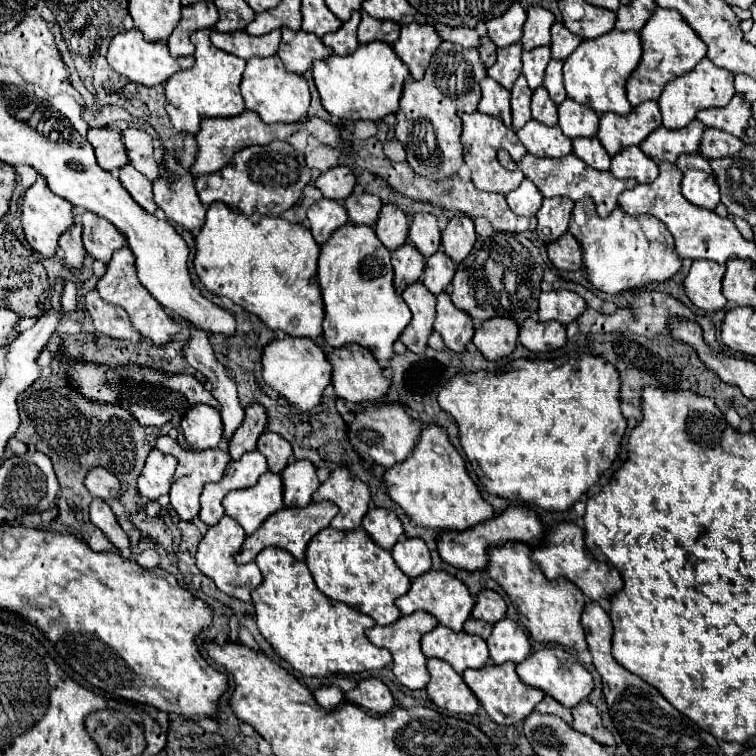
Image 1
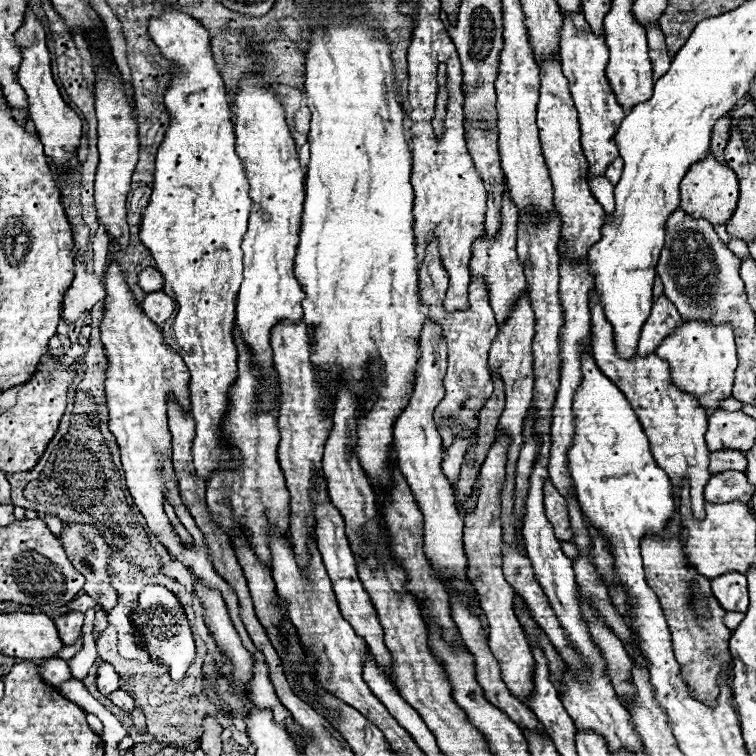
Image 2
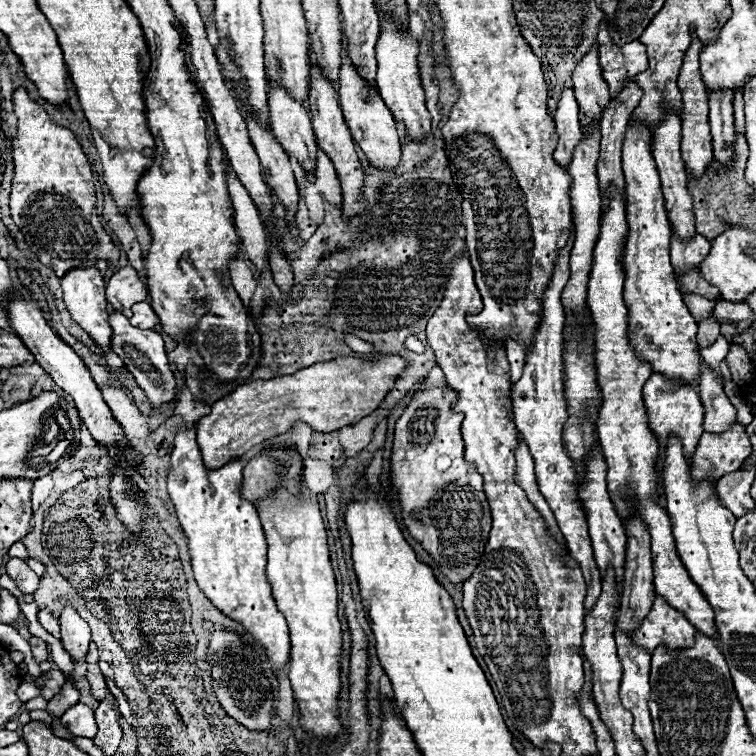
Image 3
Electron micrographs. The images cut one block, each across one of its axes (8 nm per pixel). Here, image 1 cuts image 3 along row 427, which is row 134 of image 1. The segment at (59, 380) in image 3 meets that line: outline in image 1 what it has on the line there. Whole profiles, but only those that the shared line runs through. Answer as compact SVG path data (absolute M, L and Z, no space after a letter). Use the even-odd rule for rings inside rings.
M90 128L86 134L88 142L96 150L96 160L100 168L112 172L118 170L128 162L128 156L124 152L124 144L120 140L120 132L112 128Z

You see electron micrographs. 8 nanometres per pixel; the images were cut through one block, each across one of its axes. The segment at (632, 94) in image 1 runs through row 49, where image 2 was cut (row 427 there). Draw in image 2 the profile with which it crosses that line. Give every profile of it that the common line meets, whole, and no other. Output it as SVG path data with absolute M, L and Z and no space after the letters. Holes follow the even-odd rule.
M590 292L590 310L592 310L592 356L600 370L624 392L628 402L632 404L634 412L640 418L640 424L650 440L652 456L658 462L658 466L670 476L670 482L674 486L674 502L678 508L678 484L682 476L688 476L690 480L690 494L692 494L692 512L696 518L704 518L704 486L708 482L708 448L704 442L706 434L706 410L698 404L698 400L682 392L674 382L670 374L670 364L656 356L638 356L632 358L620 358L616 354L614 344L614 332L604 316L604 308L600 304L600 296L596 292Z

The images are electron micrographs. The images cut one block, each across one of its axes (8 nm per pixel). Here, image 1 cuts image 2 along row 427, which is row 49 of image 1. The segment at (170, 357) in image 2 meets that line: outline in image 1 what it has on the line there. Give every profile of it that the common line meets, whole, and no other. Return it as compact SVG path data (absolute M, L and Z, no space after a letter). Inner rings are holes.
M126 30L120 32L112 38L110 48L108 48L108 64L122 76L130 78L136 84L144 84L144 86L156 86L156 84L164 84L174 72L178 70L186 70L194 66L194 56L180 56L180 58L172 58L168 52L166 42L146 42L142 38L140 30Z

